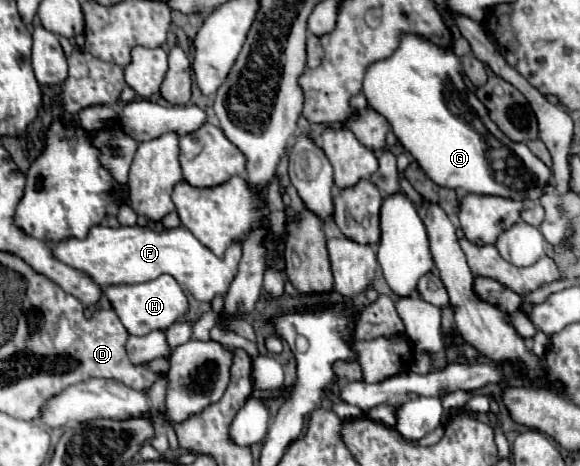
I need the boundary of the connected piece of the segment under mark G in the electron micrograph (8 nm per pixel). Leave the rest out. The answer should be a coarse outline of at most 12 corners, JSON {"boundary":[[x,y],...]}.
{"boundary":[[403,33],[363,95],[449,189],[537,201],[551,181],[463,81]]}

